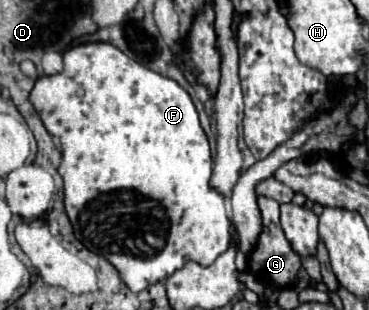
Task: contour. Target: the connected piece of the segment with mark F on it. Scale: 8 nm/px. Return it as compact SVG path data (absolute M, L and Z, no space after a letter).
M86 43L86 45L72 47L64 53L64 71L62 73L52 75L52 77L44 75L36 81L36 85L30 93L30 101L36 107L48 133L60 137L62 159L58 173L64 182L64 207L67 216L70 217L70 223L74 227L76 239L92 253L98 253L106 261L110 261L118 269L122 281L132 291L138 293L138 291L148 289L154 283L168 279L174 271L184 267L184 263L188 259L196 259L198 263L210 265L210 263L214 263L214 259L218 255L222 255L228 247L234 245L232 231L230 231L230 219L228 219L226 207L224 207L224 197L210 185L212 151L210 151L208 137L200 125L198 111L196 111L190 95L174 79L168 79L160 73L154 73L148 67L142 67L140 63L136 63L134 59L128 59L118 47L114 47L110 43Z

